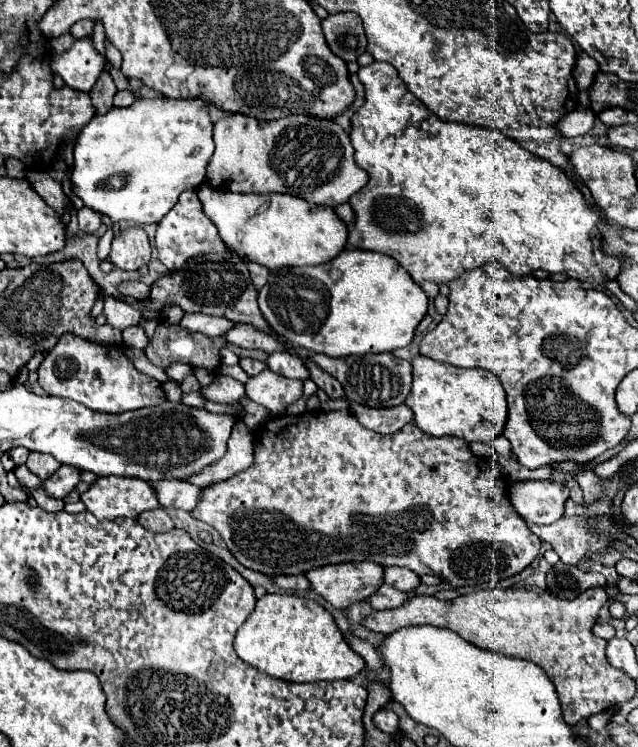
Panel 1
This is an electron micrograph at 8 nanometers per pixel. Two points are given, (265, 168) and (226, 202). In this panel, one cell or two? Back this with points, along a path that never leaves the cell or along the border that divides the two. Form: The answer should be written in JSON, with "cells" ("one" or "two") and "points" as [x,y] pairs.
{"cells":"two","points":[[205,182],[216,189],[231,191],[232,193],[260,195],[272,193],[290,194],[294,195],[294,197],[306,199],[309,202]]}

